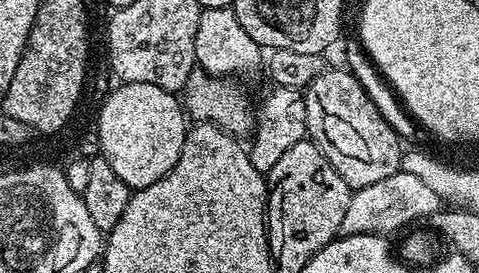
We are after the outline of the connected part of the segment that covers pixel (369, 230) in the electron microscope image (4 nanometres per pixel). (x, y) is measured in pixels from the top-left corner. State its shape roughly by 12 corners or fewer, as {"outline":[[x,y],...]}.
{"outline":[[399,171],[353,192],[341,236],[379,236],[436,217],[443,201]]}

